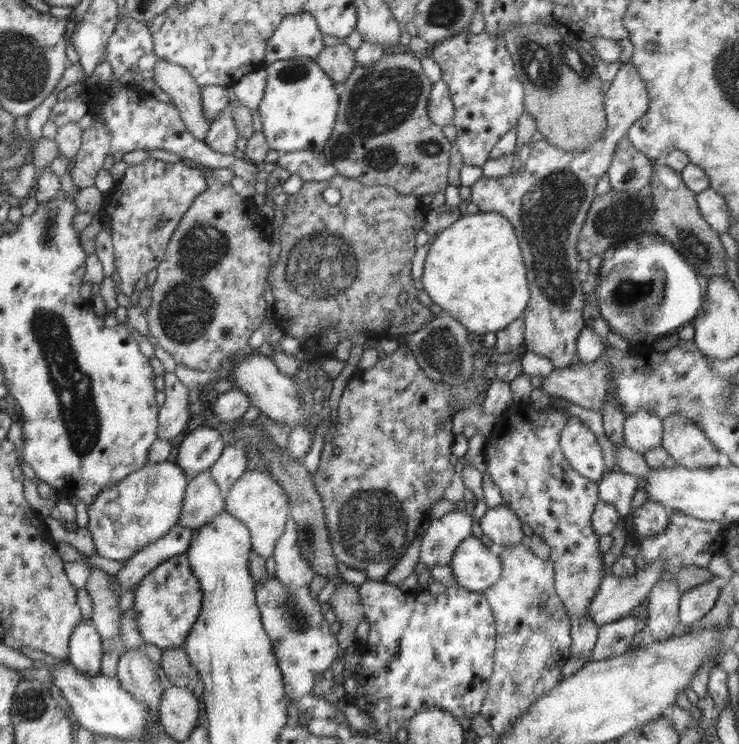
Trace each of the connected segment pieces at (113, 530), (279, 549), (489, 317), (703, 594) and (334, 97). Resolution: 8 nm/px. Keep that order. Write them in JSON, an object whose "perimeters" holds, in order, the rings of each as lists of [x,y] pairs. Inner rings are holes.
{"perimeters":[[[[169,461],[146,463],[140,470],[127,474],[108,490],[100,491],[88,508],[86,529],[96,546],[96,554],[110,560],[126,562],[146,545],[163,538],[182,516],[189,477]]],[[[290,518],[286,522],[284,534],[276,541],[275,546],[273,554],[276,561],[275,577],[287,586],[291,593],[307,586],[316,574],[310,569],[310,563],[302,557],[302,551],[298,546],[298,531],[293,519]]],[[[466,213],[437,233],[421,276],[423,297],[438,304],[470,334],[498,332],[524,313],[530,299],[526,267],[514,227],[501,213]]],[[[708,581],[683,591],[679,600],[680,626],[690,626],[702,618],[714,605],[719,590],[714,581]]],[[[294,57],[269,64],[264,97],[257,106],[262,132],[271,150],[277,152],[322,152],[333,131],[339,105],[339,88],[316,60]]]]}

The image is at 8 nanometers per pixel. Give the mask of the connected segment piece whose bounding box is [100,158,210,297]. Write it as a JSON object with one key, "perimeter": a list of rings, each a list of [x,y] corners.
{"perimeter":[[[148,158],[136,166],[124,166],[107,195],[100,215],[112,236],[115,270],[120,276],[120,293],[132,296],[136,282],[159,265],[167,244],[191,202],[209,185],[200,166],[185,160],[175,164]]]}

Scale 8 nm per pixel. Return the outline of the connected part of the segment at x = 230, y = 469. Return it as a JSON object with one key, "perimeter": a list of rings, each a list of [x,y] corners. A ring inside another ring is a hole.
{"perimeter":[[[242,446],[225,447],[217,461],[209,468],[210,474],[224,494],[247,471],[247,458]]]}

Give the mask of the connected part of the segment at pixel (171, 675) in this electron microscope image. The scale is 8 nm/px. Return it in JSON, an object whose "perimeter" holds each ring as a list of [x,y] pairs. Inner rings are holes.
{"perimeter":[[[182,646],[164,649],[161,658],[160,671],[164,674],[165,681],[174,686],[188,687],[199,699],[203,694],[203,682],[185,649]]]}

